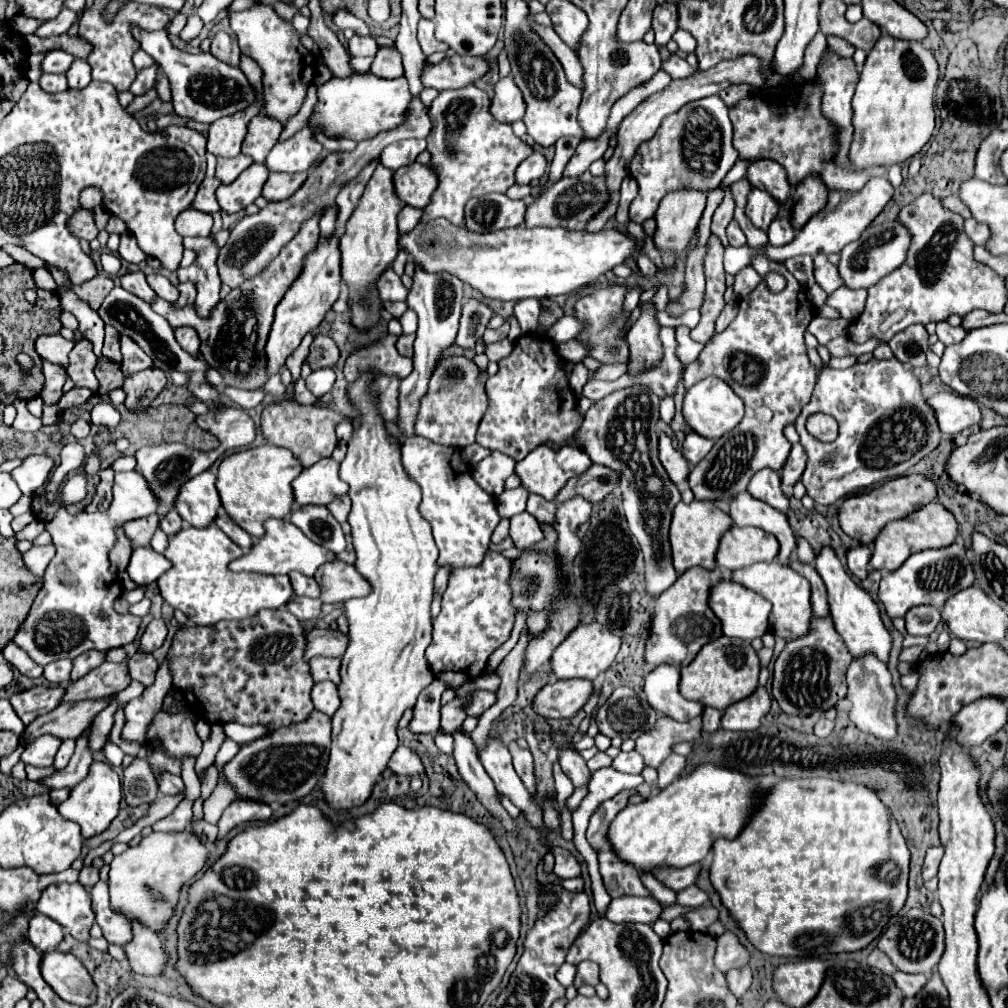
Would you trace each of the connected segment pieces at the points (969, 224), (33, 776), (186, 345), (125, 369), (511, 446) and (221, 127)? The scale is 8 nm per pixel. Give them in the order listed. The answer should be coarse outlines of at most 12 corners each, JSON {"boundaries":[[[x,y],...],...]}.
{"boundaries":[[[974,218],[964,222],[968,236],[984,246],[992,236],[988,224]],[[26,766],[28,780],[42,780],[54,772],[54,766]],[[176,328],[178,344],[198,356],[200,338],[194,328]],[[122,336],[126,378],[152,366],[152,358],[128,336]],[[520,336],[486,382],[476,442],[524,460],[582,448],[566,360]],[[262,84],[256,102],[208,128],[208,152],[236,158],[246,126],[262,110]]]}

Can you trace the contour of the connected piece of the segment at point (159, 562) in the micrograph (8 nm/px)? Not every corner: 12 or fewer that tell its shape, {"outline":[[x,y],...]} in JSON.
{"outline":[[148,546],[134,548],[126,572],[138,586],[172,564]]}

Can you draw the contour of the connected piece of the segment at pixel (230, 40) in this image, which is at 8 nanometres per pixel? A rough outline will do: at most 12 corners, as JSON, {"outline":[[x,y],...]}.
{"outline":[[218,30],[210,54],[240,68],[240,48],[234,34]]}

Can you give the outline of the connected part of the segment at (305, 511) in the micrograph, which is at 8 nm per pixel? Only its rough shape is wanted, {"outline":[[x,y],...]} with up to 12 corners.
{"outline":[[326,506],[298,508],[290,522],[330,552],[346,550]]}

